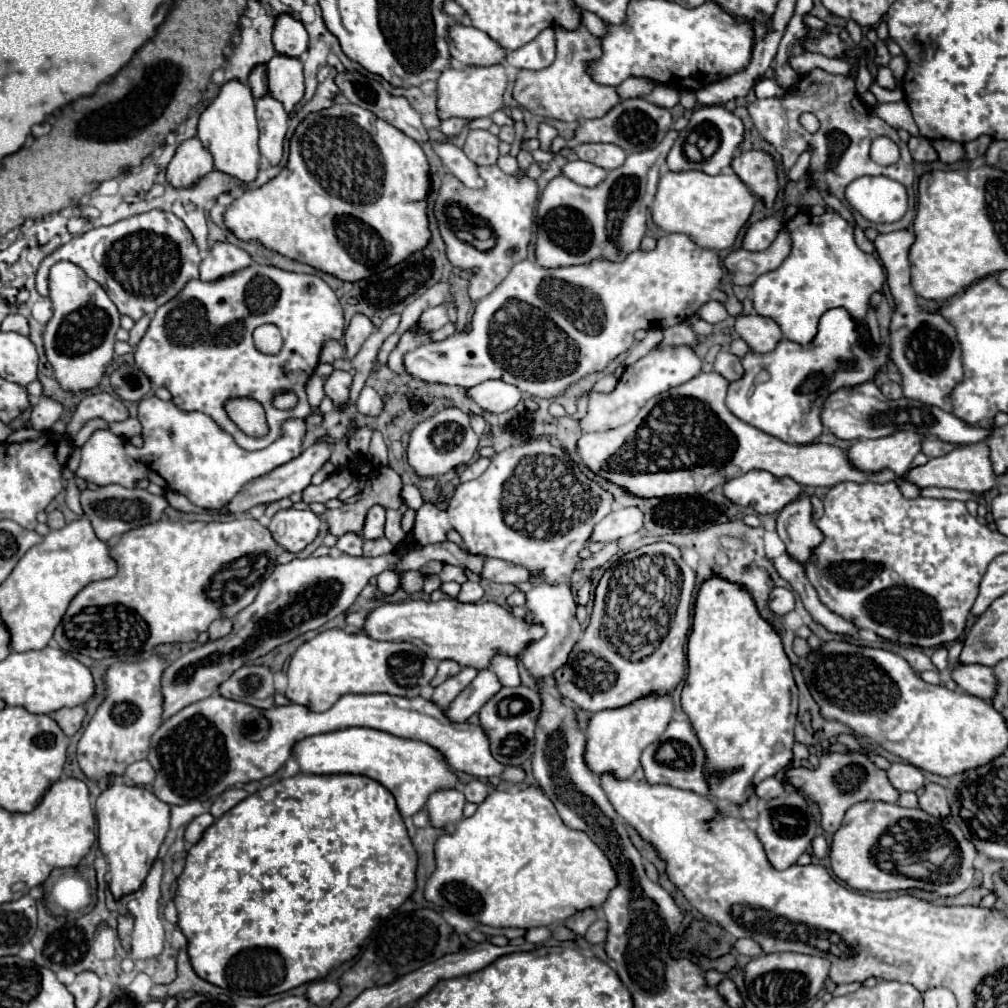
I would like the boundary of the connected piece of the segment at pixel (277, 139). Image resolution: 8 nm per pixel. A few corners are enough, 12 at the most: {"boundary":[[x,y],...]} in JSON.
{"boundary":[[266,93],[256,99],[260,153],[278,165],[288,113]]}

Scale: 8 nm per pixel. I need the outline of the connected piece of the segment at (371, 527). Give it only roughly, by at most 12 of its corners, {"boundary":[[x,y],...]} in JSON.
{"boundary":[[376,505],[366,517],[364,539],[384,537],[386,509]]}

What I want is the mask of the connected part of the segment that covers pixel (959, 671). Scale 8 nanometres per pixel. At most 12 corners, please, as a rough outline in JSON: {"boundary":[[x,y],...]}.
{"boundary":[[956,663],[952,679],[960,689],[990,701],[996,695],[992,669]]}

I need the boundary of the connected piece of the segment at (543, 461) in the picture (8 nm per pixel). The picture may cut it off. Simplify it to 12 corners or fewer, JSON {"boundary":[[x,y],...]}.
{"boundary":[[548,437],[508,447],[448,509],[424,503],[418,545],[530,571],[546,635],[534,679],[582,637],[570,575],[614,497]]}

